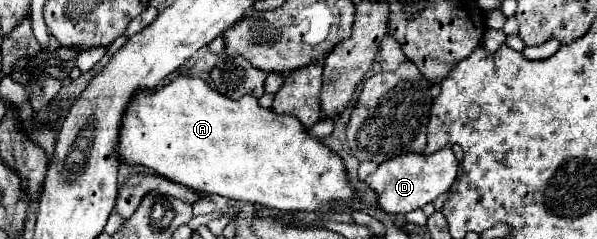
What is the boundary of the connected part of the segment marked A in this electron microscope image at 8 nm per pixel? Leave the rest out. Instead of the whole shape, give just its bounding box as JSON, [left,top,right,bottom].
[119,76,357,212]

